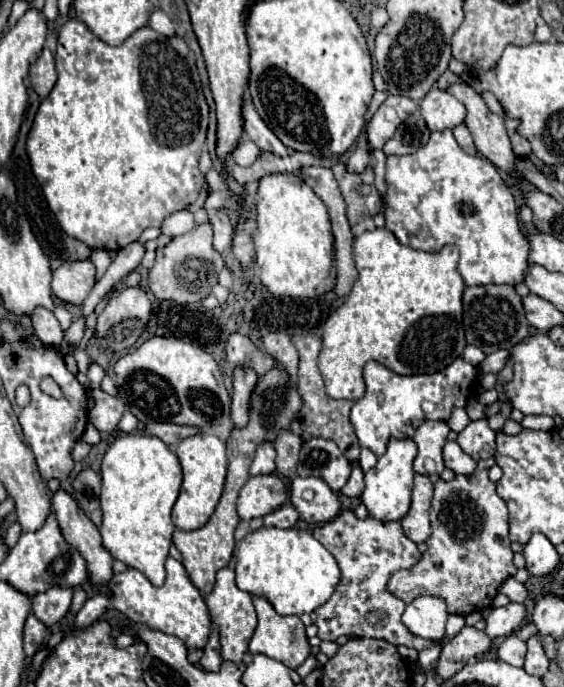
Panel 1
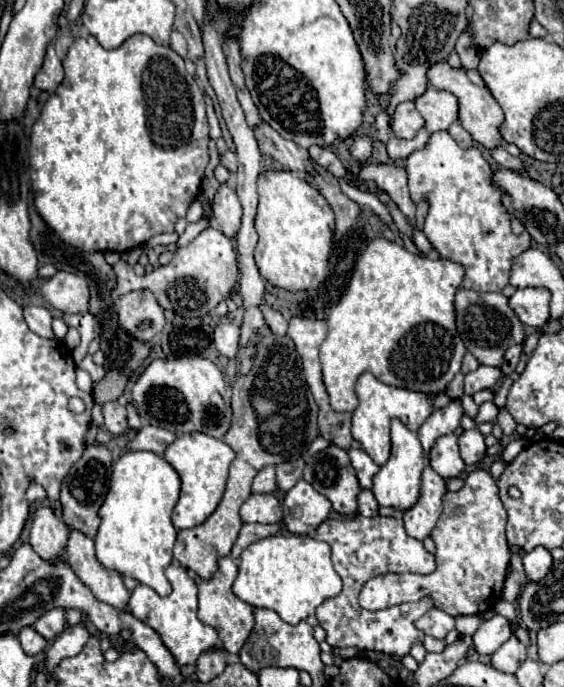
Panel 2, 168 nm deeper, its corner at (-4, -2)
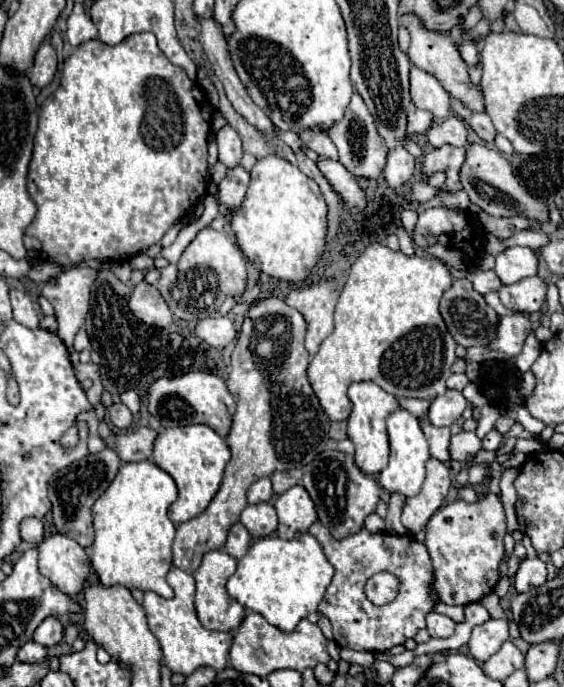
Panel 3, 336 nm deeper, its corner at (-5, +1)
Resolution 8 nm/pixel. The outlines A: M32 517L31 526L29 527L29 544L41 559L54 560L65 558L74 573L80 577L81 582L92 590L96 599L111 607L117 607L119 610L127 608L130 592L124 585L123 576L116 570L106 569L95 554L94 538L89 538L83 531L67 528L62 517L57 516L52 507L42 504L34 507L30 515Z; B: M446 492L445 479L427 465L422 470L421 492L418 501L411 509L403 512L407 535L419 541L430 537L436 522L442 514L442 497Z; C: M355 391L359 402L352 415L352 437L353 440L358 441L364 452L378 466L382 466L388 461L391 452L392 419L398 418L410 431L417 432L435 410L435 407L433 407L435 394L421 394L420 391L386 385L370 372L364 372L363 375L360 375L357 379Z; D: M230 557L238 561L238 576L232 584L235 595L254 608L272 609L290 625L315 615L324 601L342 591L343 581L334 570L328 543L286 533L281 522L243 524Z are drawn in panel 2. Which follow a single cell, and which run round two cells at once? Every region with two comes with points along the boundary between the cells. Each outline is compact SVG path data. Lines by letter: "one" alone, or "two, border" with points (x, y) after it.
A: two, border (68, 528), (63, 548), (64, 557)
B: one
C: one
D: two, border (283, 531), (281, 530), (270, 536), (255, 540), (239, 555), (238, 560)

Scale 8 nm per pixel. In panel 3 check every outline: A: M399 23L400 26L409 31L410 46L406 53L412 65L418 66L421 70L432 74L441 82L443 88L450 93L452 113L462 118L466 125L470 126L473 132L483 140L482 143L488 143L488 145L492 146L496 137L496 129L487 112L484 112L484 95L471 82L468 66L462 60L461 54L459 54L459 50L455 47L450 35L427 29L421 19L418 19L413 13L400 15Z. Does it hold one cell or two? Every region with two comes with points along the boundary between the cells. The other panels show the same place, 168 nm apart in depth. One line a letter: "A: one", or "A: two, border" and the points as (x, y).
A: two, border (450, 95), (452, 94), (457, 97), (474, 111), (483, 111)

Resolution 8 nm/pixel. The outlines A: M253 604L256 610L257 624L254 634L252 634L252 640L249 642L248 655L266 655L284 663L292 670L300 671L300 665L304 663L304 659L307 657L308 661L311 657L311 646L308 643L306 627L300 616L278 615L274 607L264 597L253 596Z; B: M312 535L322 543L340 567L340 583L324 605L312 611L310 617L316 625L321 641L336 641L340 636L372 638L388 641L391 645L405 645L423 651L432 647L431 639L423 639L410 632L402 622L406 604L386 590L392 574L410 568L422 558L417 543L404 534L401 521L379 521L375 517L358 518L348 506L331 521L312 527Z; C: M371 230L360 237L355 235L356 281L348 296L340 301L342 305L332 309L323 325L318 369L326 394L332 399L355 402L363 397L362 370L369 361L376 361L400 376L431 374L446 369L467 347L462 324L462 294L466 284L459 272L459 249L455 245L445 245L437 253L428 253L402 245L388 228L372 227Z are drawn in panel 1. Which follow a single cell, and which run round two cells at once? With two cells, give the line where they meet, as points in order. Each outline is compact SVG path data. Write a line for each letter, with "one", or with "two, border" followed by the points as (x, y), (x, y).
A: one
B: one
C: one

